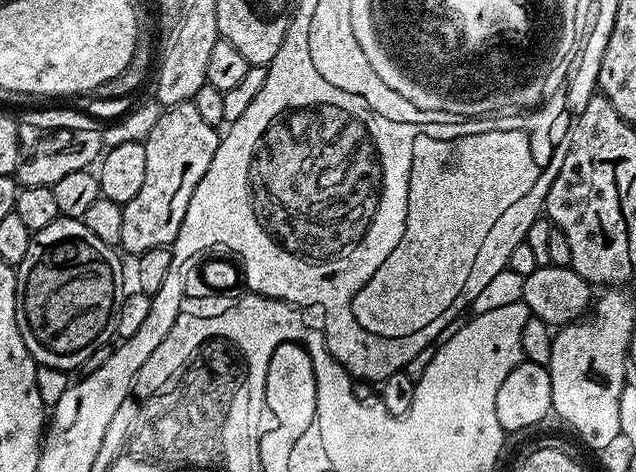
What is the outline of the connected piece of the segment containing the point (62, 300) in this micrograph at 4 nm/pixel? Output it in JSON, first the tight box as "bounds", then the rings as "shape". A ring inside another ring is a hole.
{"bounds":[16,218,128,370],"shape":[[[59,218],[52,222],[52,226],[44,226],[44,230],[33,233],[28,254],[24,254],[24,262],[16,266],[16,318],[24,346],[28,346],[34,361],[41,366],[78,370],[85,360],[100,350],[100,346],[115,339],[120,306],[128,295],[128,288],[122,285],[121,258],[111,245],[100,242],[100,238],[96,238],[96,234],[84,226],[81,218]]]}

